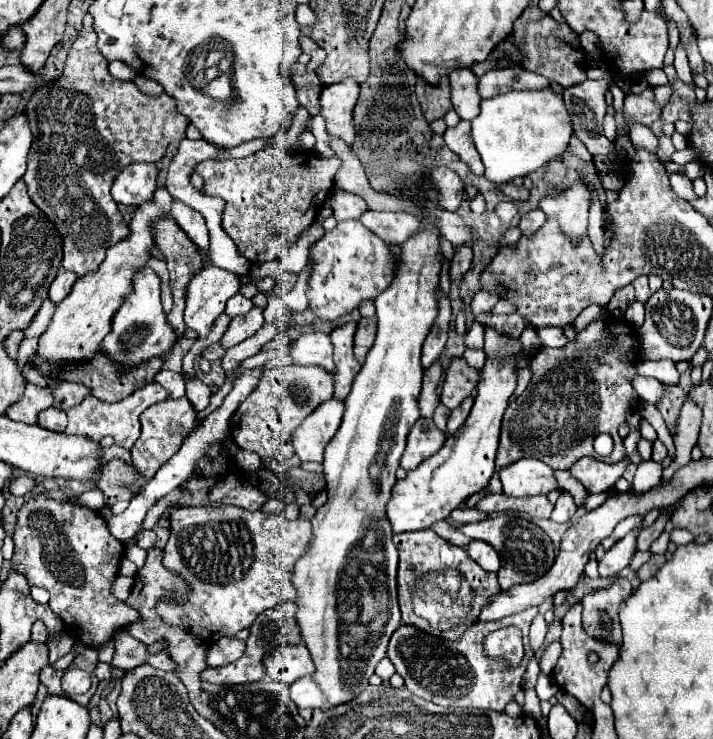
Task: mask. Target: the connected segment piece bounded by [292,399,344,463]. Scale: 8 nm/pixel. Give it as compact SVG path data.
M330 399L324 401L314 413L304 419L304 423L294 431L294 451L300 461L322 463L324 447L336 435L344 413L344 403Z

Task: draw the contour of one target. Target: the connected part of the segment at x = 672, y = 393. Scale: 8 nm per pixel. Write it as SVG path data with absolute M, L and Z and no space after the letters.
M666 385L664 389L664 395L660 397L658 401L658 409L670 429L670 433L676 431L676 423L678 423L678 413L680 413L680 407L682 403L686 401L686 393L680 389L680 387L670 387Z

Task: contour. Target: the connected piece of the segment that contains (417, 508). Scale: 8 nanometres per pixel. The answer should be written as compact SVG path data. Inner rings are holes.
M516 353L500 359L486 357L484 369L480 369L480 385L476 389L474 407L464 425L454 435L448 435L444 447L436 455L428 457L428 461L422 461L414 471L408 471L406 479L396 481L386 509L394 533L428 529L432 523L446 519L454 509L462 507L470 495L488 485L490 477L494 475L494 457L498 449L502 415L514 389Z

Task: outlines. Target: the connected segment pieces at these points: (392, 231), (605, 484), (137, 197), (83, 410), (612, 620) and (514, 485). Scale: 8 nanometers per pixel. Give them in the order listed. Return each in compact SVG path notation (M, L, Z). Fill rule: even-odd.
M366 211L360 221L366 225L366 229L372 229L372 233L380 235L384 239L384 243L390 245L400 245L404 243L408 237L412 237L418 229L418 219L406 211L398 211L398 213L376 213L376 211Z
M582 457L570 469L572 477L576 477L590 493L600 493L610 489L625 472L625 458L620 463L608 465L596 457Z
M132 163L114 179L110 195L116 203L122 205L142 205L146 201L152 201L152 193L156 191L156 177L158 177L158 167L154 163Z
M156 381L136 389L130 397L126 397L126 399L118 401L118 403L104 403L104 401L92 397L92 395L88 395L80 405L66 411L68 427L66 427L64 433L78 435L78 437L92 437L94 441L100 441L102 437L110 435L110 437L114 437L116 445L120 445L124 449L132 449L132 445L136 443L141 434L140 413L146 407L150 407L150 405L154 405L158 401L164 401L166 397L168 397L168 391Z
M616 579L608 587L590 591L584 599L584 611L582 611L582 623L588 635L608 641L608 643L622 643L622 627L618 621L618 609L622 601L630 597L630 581L628 579Z
M520 459L498 471L498 477L502 481L504 493L510 497L548 495L550 491L564 493L554 471L540 459Z

